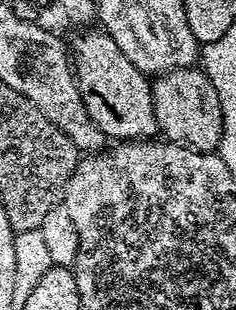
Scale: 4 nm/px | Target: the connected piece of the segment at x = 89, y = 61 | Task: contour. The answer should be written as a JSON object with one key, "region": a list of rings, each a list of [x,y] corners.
{"region":[[[97,27],[78,33],[81,34],[74,39],[73,45],[71,41],[71,60],[77,74],[77,86],[83,95],[83,105],[87,107],[91,119],[95,119],[95,127],[99,127],[99,131],[103,131],[106,138],[116,139],[118,142],[156,138],[159,130],[150,78],[139,72],[135,63],[131,63],[131,59],[127,59],[127,55],[119,51],[119,43],[115,43],[115,39],[111,39],[108,33]]]}

